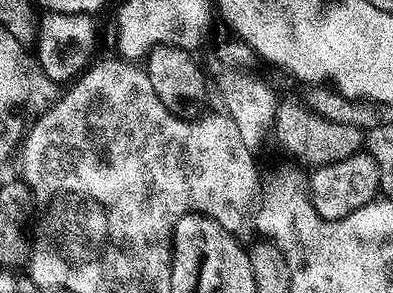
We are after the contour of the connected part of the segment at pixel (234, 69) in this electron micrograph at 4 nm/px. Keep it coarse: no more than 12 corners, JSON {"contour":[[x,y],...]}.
{"contour":[[221,43],[207,71],[217,75],[224,114],[243,145],[260,152],[279,95],[246,43]]}

